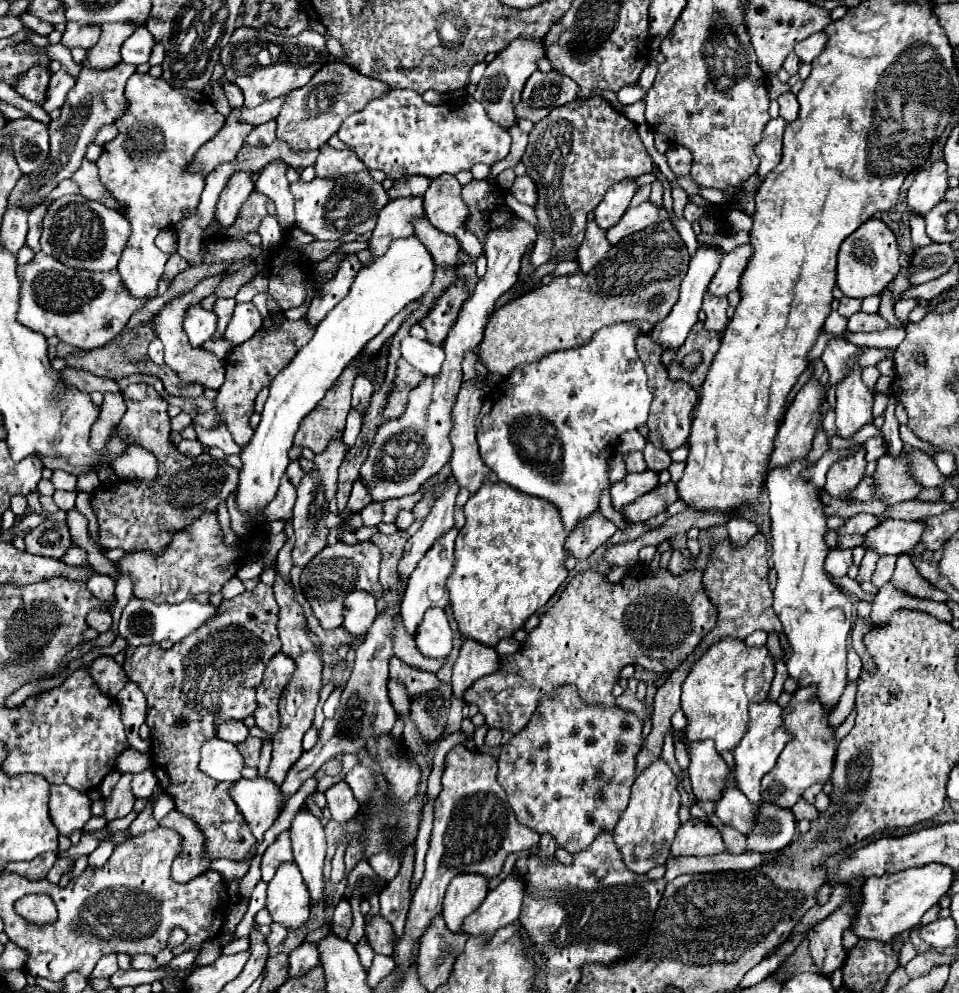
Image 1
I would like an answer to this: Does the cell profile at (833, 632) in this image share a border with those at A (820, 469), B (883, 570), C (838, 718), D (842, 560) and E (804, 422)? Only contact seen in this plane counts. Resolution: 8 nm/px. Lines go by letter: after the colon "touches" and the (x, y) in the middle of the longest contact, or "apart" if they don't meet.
A: touches (809, 480)
B: apart
C: touches (840, 697)
D: touches (824, 562)
E: touches (786, 464)

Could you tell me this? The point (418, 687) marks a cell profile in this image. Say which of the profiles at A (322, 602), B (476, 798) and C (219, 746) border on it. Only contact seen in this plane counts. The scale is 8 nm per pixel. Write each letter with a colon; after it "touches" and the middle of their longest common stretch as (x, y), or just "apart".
A: apart
B: apart
C: apart

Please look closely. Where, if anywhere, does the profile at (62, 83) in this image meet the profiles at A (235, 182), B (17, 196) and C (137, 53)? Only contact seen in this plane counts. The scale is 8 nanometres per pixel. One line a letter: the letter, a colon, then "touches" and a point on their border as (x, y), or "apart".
A: apart
B: touches (66, 94)
C: apart

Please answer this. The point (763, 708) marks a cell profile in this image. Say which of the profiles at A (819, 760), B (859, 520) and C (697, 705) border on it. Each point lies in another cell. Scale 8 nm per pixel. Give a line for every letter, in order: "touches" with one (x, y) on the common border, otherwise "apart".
A: touches (779, 754)
B: apart
C: touches (748, 720)

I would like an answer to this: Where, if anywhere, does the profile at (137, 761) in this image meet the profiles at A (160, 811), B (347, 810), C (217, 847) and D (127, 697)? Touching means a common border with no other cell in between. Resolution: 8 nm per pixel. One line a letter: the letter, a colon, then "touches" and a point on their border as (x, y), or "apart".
A: apart
B: apart
C: touches (151, 760)
D: touches (139, 751)

